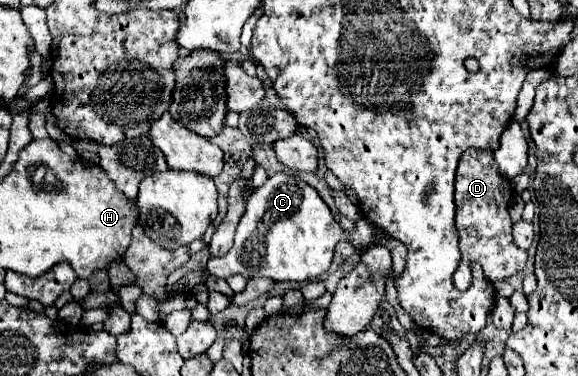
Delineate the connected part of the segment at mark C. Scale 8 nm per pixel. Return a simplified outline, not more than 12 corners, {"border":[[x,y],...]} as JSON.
{"border":[[308,183],[250,195],[210,275],[276,283],[328,271],[342,237]]}

